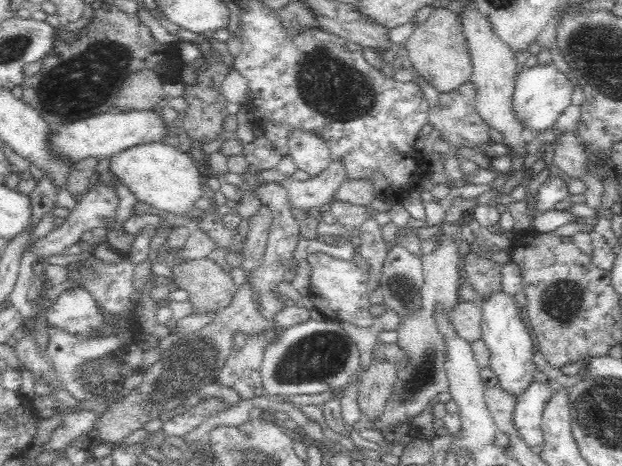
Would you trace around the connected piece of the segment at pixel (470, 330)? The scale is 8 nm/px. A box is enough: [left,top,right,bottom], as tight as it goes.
[450,301,482,343]

